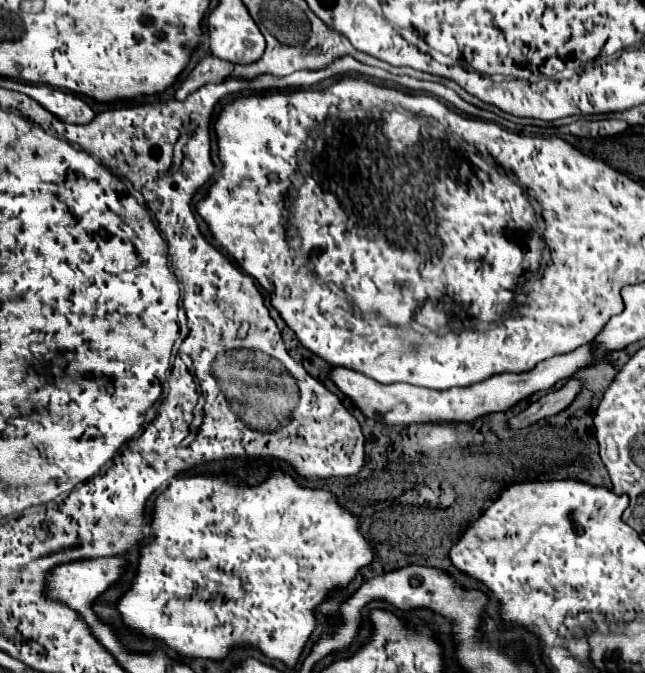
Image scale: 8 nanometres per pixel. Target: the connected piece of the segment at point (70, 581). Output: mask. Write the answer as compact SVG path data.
M101 557L101 559L83 559L83 561L65 563L49 571L49 581L51 581L49 593L57 593L61 601L65 601L67 605L73 605L73 609L77 609L83 617L89 613L97 615L93 609L95 601L123 577L127 567L129 567L129 561L125 557Z

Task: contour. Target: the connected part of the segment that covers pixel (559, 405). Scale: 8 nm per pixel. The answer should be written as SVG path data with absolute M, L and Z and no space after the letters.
M571 377L561 389L549 391L545 397L541 397L539 401L531 403L525 411L521 411L519 415L515 415L509 421L509 425L513 429L521 429L521 427L527 427L527 425L539 421L541 417L555 415L555 413L563 411L565 407L571 405L571 401L577 397L577 393L581 391L581 387L583 387L583 381L577 379L577 377Z

